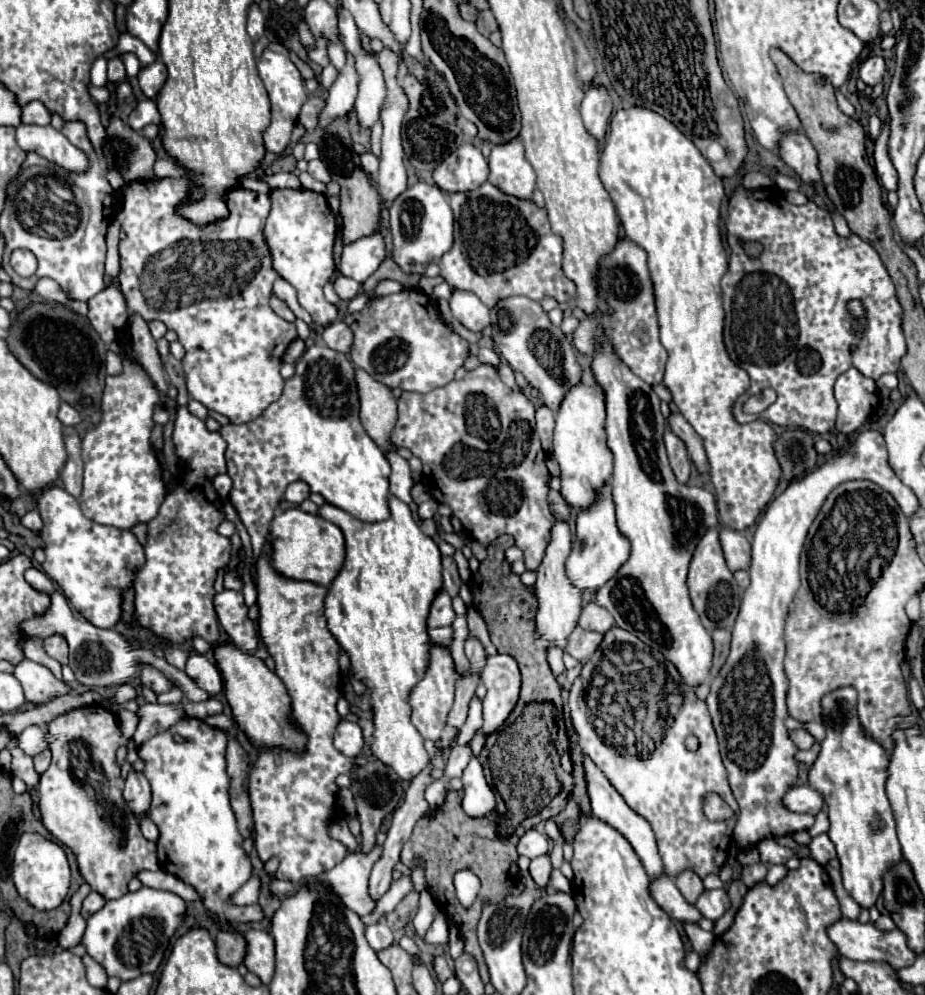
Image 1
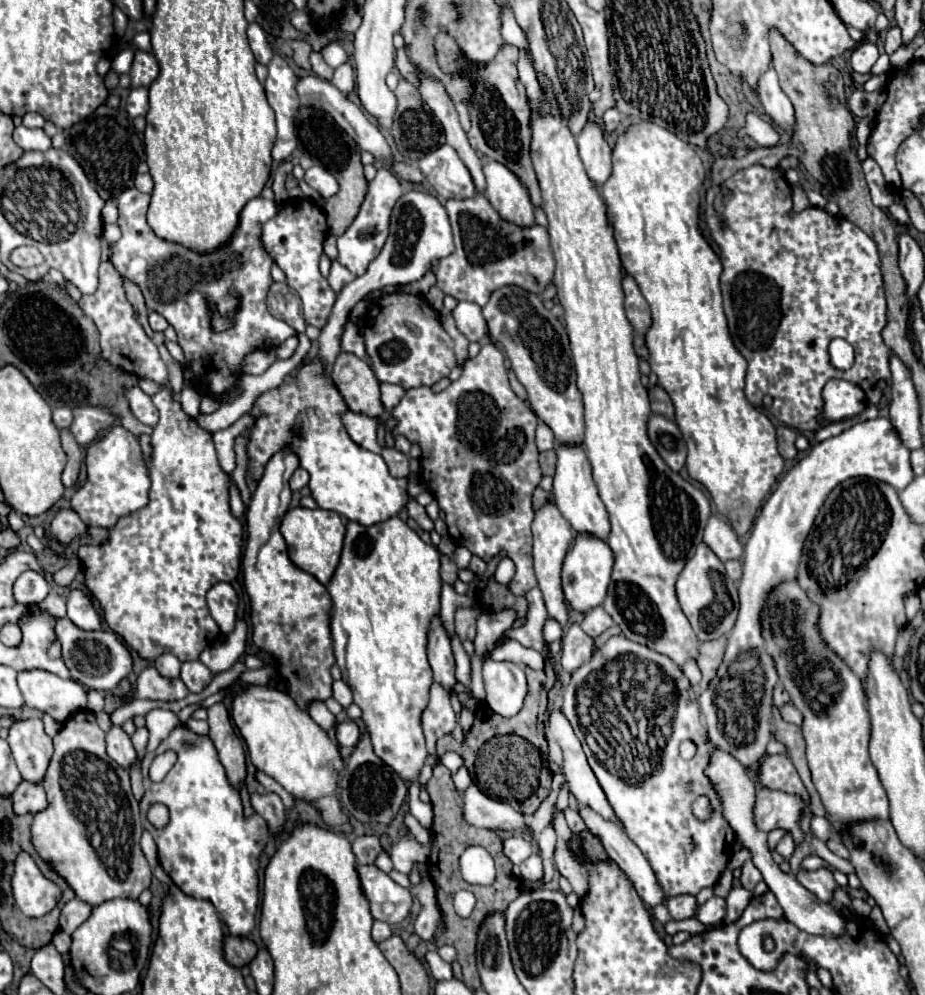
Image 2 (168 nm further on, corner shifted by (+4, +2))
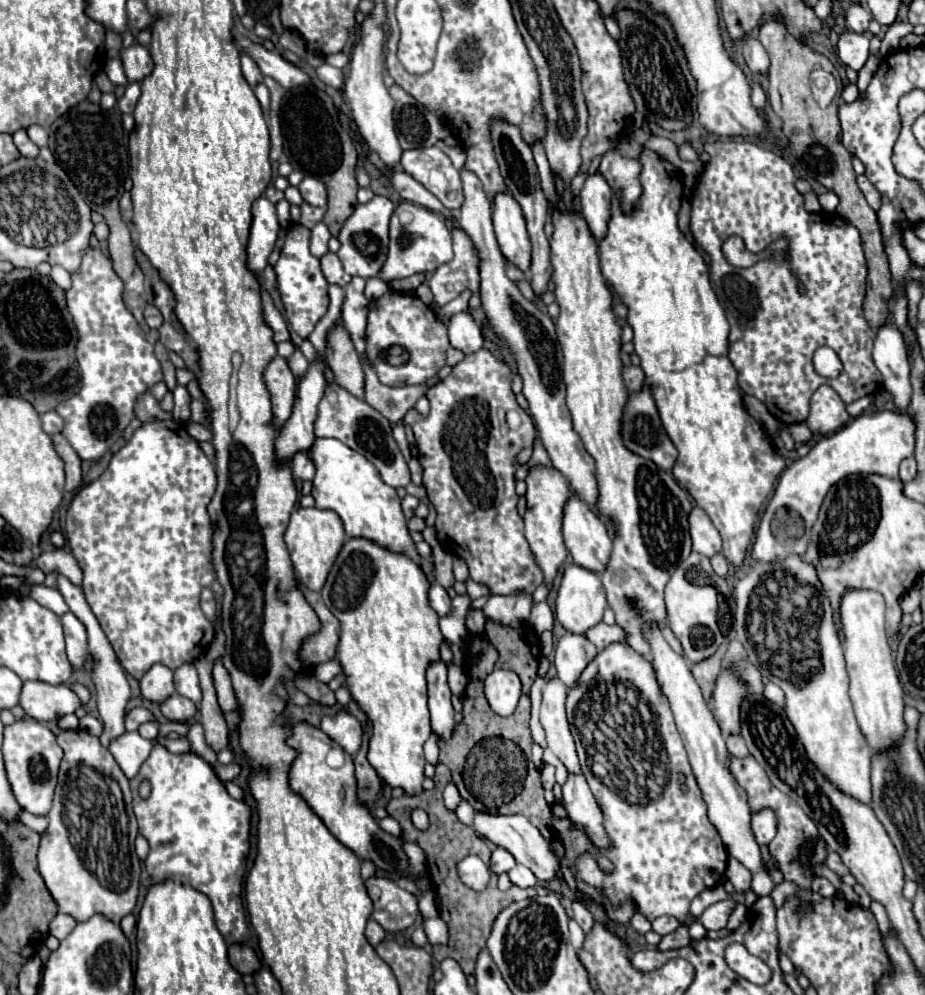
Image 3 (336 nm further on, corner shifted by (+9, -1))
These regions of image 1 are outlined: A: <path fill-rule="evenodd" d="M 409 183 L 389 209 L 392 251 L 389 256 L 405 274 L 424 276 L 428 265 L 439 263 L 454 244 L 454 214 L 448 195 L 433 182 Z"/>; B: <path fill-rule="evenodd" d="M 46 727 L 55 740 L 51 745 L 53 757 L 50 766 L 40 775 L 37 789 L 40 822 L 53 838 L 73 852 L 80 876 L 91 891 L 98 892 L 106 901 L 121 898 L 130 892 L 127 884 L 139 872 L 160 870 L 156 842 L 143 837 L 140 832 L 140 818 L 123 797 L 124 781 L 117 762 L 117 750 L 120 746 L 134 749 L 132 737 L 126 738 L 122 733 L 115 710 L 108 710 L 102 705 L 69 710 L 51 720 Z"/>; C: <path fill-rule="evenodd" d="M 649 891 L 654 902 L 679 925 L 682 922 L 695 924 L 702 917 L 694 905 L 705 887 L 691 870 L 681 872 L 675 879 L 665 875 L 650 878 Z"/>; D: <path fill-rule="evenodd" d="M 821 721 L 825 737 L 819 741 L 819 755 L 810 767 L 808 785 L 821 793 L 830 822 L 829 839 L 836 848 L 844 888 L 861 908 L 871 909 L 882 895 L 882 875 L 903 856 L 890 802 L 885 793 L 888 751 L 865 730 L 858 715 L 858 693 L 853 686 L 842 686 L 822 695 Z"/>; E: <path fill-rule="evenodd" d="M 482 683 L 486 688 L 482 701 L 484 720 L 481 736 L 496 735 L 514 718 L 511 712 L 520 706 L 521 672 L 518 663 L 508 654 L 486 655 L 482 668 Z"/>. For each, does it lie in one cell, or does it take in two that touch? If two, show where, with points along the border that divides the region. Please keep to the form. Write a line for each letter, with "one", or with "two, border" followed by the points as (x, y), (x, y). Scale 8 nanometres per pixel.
A: one
B: one
C: two, border (674, 879), (674, 885), (680, 894), (693, 905)
D: one
E: one

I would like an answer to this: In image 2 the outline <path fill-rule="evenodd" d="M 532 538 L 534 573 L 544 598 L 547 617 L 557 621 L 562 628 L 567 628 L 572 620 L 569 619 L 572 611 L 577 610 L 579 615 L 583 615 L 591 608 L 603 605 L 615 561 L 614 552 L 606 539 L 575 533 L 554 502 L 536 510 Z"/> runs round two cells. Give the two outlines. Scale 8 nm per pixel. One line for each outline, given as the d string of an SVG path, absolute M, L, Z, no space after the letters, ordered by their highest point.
M554 502L547 503L543 508L536 510L532 523L534 573L538 588L541 589L544 598L547 617L557 621L562 628L567 628L567 625L572 620L572 618L569 619L569 613L572 614L572 610L565 601L561 573L564 558L572 543L574 543L574 537L574 528L567 522L565 516L561 514Z
M575 533L574 543L567 551L561 573L565 601L573 612L577 610L580 612L579 615L583 615L591 608L603 605L611 581L614 561L614 552L606 539L587 533Z

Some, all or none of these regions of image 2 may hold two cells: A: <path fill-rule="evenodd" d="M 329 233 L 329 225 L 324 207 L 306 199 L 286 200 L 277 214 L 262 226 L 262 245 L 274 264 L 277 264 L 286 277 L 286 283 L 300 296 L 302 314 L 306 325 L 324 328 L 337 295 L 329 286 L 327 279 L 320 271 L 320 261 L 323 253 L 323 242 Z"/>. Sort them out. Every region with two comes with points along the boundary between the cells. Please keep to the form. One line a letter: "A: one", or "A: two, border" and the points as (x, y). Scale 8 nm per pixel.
A: one

